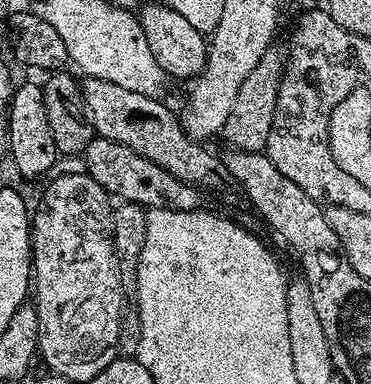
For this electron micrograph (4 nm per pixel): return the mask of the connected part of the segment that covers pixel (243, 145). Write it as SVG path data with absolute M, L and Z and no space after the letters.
M274 42L269 49L255 62L255 70L243 78L243 86L239 86L239 95L231 105L231 114L225 123L223 140L229 143L230 149L239 152L264 152L267 138L271 135L271 126L275 118L275 106L279 98L281 78L285 74L287 48L284 43Z

